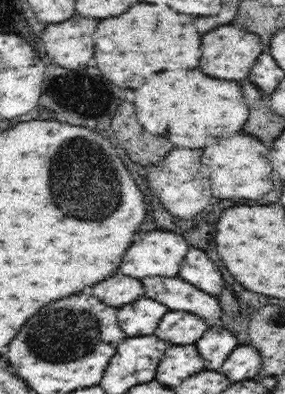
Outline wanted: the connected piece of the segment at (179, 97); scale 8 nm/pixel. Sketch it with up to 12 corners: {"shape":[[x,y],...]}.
{"shape":[[199,69],[135,89],[137,119],[205,147],[249,117],[241,85]]}

